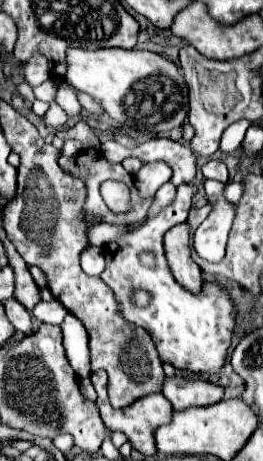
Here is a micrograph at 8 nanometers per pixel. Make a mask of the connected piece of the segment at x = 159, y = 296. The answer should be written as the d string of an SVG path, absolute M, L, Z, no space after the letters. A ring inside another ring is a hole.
M183 184L177 188L177 198L171 206L167 206L159 216L153 220L147 220L145 226L135 228L127 232L123 238L117 240L119 250L115 252L113 260L107 264L105 272L101 274L101 280L113 290L115 300L119 304L119 314L149 332L153 338L161 362L169 362L179 370L187 370L193 374L217 374L227 360L227 350L231 346L233 330L235 330L235 316L237 308L231 300L229 292L214 282L204 282L201 292L193 294L185 290L173 276L167 266L167 258L163 252L163 234L173 228L175 224L181 224L187 220L191 200L199 192L193 184ZM151 250L157 256L155 268L145 268L139 262L139 252ZM143 288L153 294L153 300L147 308L137 308L131 302L131 292Z

